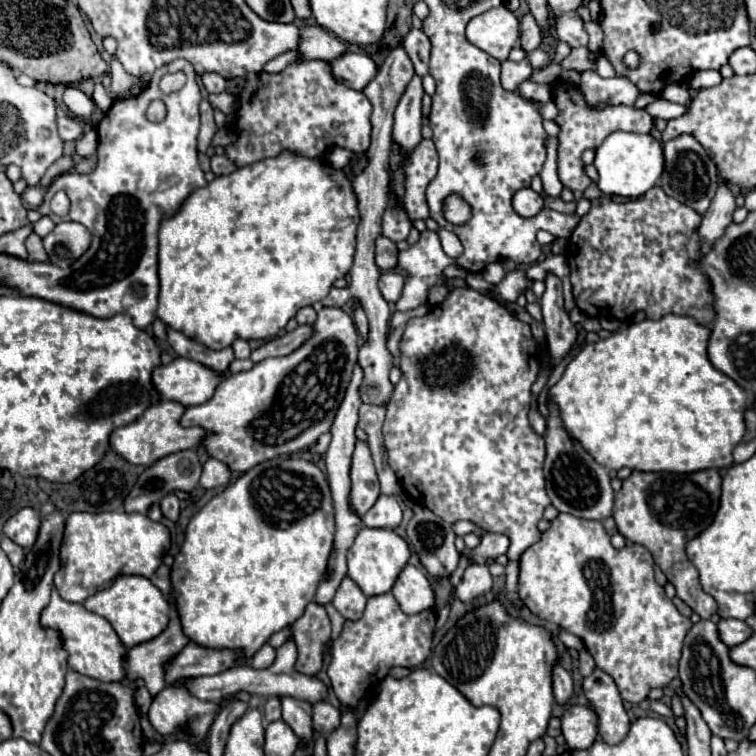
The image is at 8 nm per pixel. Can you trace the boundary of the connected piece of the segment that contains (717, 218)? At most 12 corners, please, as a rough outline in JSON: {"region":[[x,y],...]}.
{"region":[[719,176],[717,194],[703,216],[701,252],[733,222],[735,194]]}

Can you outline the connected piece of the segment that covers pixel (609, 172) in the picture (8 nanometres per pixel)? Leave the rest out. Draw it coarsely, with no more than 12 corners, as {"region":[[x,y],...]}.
{"region":[[613,132],[595,152],[603,194],[637,198],[663,174],[651,134]]}

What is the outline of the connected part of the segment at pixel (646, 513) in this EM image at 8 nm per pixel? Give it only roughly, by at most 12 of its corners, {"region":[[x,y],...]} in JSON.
{"region":[[633,472],[615,494],[623,538],[645,546],[701,618],[717,612],[685,554],[713,522],[721,476]]}

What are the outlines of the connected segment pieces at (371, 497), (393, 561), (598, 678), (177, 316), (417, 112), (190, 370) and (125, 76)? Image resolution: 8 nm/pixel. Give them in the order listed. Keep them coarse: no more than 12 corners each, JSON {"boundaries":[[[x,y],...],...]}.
{"boundaries":[[[355,444],[351,506],[363,516],[381,494],[369,444]],[[363,526],[347,576],[365,596],[385,594],[411,556],[395,530]],[[595,668],[583,690],[601,738],[619,744],[631,722],[613,678]],[[283,150],[159,230],[157,316],[271,338],[355,254],[343,170]],[[415,76],[395,110],[393,142],[411,154],[421,136],[421,98]],[[175,358],[153,370],[163,400],[205,404],[223,376]],[[111,58],[109,96],[115,98],[131,86],[137,76],[123,70],[121,62]]]}

